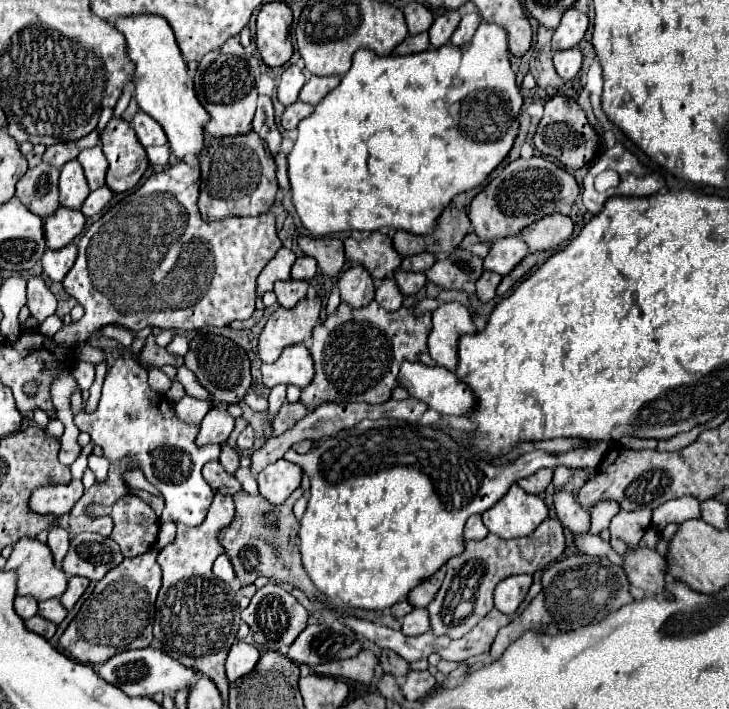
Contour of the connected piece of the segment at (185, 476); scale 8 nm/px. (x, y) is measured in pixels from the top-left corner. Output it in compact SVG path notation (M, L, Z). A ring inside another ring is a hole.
M121 353L115 365L109 369L103 395L93 413L85 409L75 415L75 425L91 435L91 441L103 449L109 461L133 459L145 473L147 481L155 485L165 497L165 509L161 523L183 523L195 527L203 523L213 491L201 475L201 467L207 461L215 461L221 455L221 445L195 445L197 425L181 423L175 417L175 409L167 399L147 385L147 371L127 353Z

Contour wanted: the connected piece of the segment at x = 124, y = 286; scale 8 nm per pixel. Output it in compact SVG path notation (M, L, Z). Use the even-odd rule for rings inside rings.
M185 161L157 171L135 193L111 207L81 235L77 261L63 279L63 287L79 301L79 305L83 305L85 315L81 321L61 327L61 337L53 337L59 347L75 349L105 325L121 325L133 331L141 331L147 325L187 331L207 325L223 327L235 319L251 317L255 311L255 279L281 247L275 233L275 217L263 213L259 217L229 217L213 223L203 221L197 207L199 181L199 167L191 167Z

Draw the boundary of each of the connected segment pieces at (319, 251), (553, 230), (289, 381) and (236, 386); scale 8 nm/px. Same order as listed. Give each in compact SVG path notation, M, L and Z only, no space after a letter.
M299 237L299 247L305 255L315 257L323 275L335 277L345 265L343 241L335 237Z
M561 213L547 215L521 231L521 237L529 247L529 253L557 249L565 241L569 241L571 235L573 235L573 221Z
M301 343L283 349L281 357L275 363L261 367L261 373L263 373L263 385L267 389L275 385L295 385L303 389L307 387L307 383L311 383L315 369L309 349Z
M197 331L189 343L189 351L185 355L185 367L189 367L203 387L209 389L215 403L238 404L252 385L252 376L249 373L249 357L243 347L223 335Z

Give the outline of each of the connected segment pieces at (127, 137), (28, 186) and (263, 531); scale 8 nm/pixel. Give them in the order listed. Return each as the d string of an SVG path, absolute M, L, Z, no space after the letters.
M111 119L101 131L101 149L109 161L107 187L113 193L133 189L149 167L145 147L123 119Z
M41 163L23 175L23 179L17 183L15 195L23 201L23 205L29 207L31 213L45 219L59 207L57 179L59 179L59 169Z
M297 488L291 497L281 503L279 507L271 507L271 503L263 501L263 495L249 495L249 493L237 493L235 499L235 517L229 527L225 527L219 533L219 543L225 549L225 555L229 557L235 575L241 585L253 583L259 575L265 577L275 577L279 581L291 583L293 587L301 589L313 603L319 603L323 607L335 609L335 605L315 589L311 579L307 577L303 565L301 565L301 555L297 547L297 531L299 531L299 521L293 515L293 503L303 495L303 489Z

